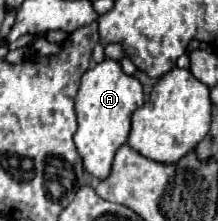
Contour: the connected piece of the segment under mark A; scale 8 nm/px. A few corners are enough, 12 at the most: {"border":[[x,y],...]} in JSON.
{"border":[[118,61],[82,75],[74,145],[106,179],[142,85]]}

